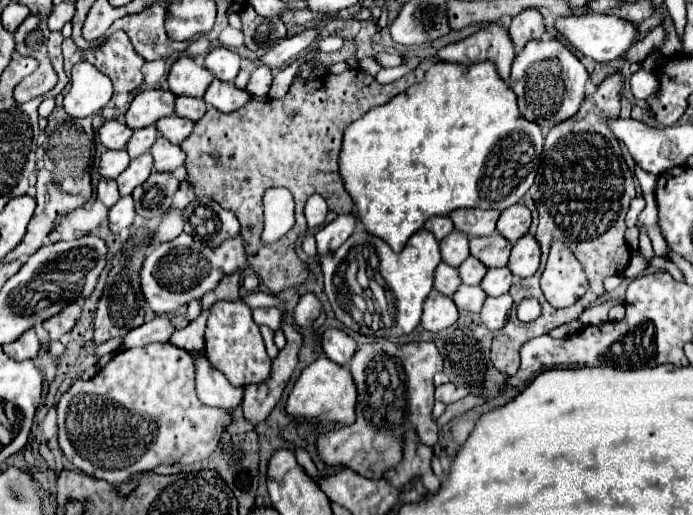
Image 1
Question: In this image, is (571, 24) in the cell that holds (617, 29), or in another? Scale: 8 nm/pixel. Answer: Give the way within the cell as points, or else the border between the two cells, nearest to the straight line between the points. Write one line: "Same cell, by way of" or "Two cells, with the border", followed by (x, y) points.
Same cell, by way of (594, 21)

